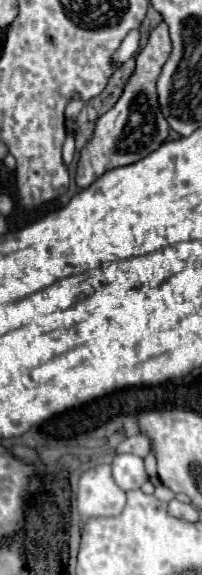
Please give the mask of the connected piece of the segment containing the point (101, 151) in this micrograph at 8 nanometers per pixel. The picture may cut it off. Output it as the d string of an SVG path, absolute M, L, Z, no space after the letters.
M162 22L158 28L152 30L148 46L138 54L136 58L136 72L128 80L124 94L116 102L112 110L108 110L104 116L98 118L96 128L88 144L80 150L78 170L76 170L76 186L88 188L92 180L100 178L104 172L134 164L142 160L144 156L152 154L166 138L168 138L168 122L164 120L158 100L156 100L156 80L162 72L162 66L166 64L172 50L172 42L168 36L168 26Z

